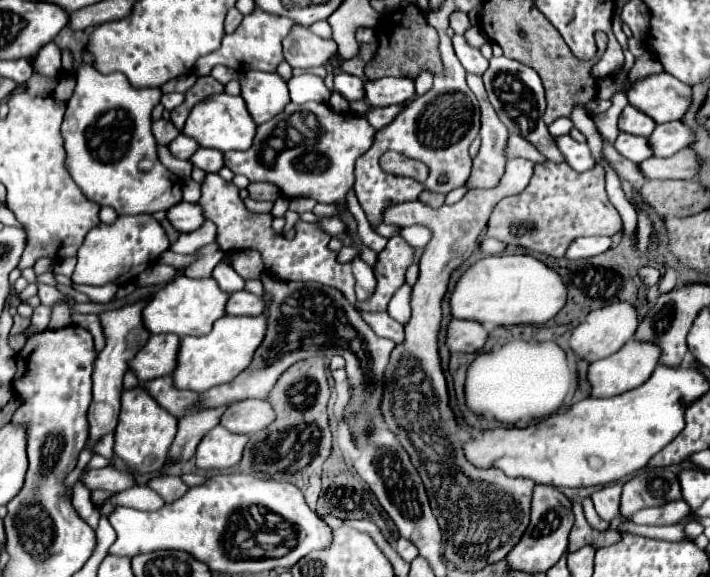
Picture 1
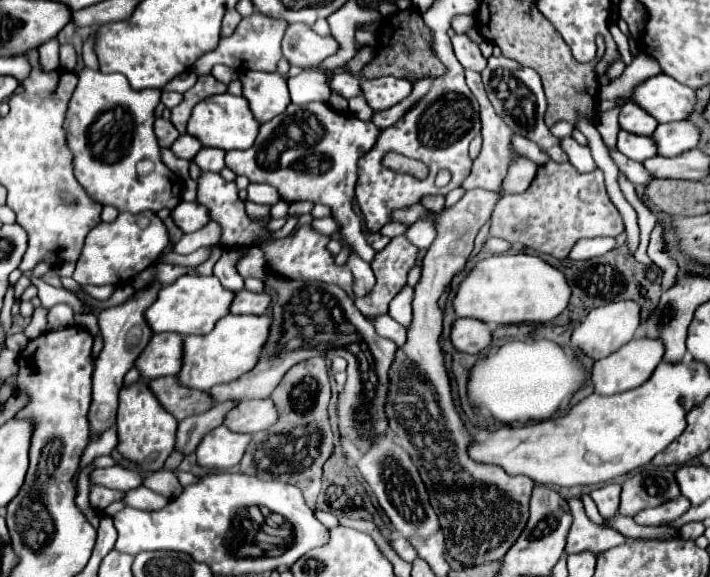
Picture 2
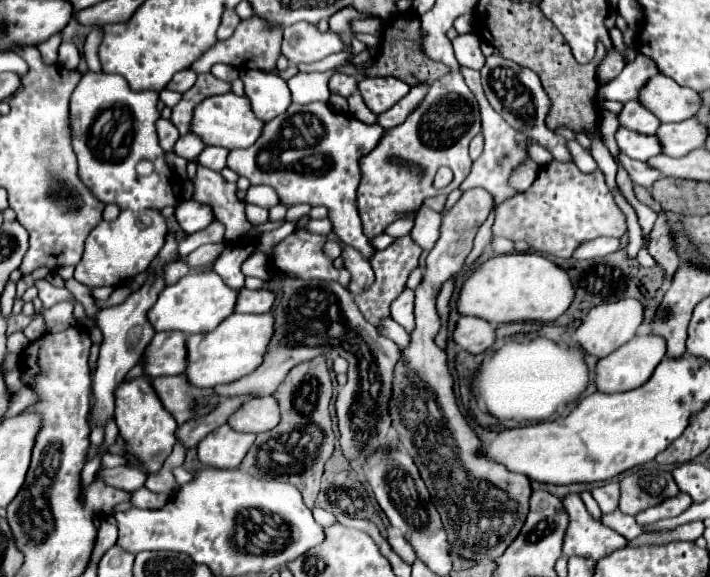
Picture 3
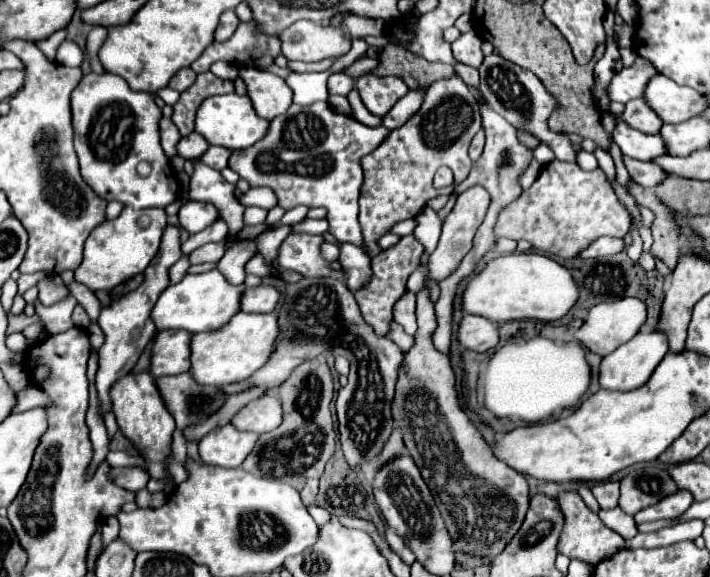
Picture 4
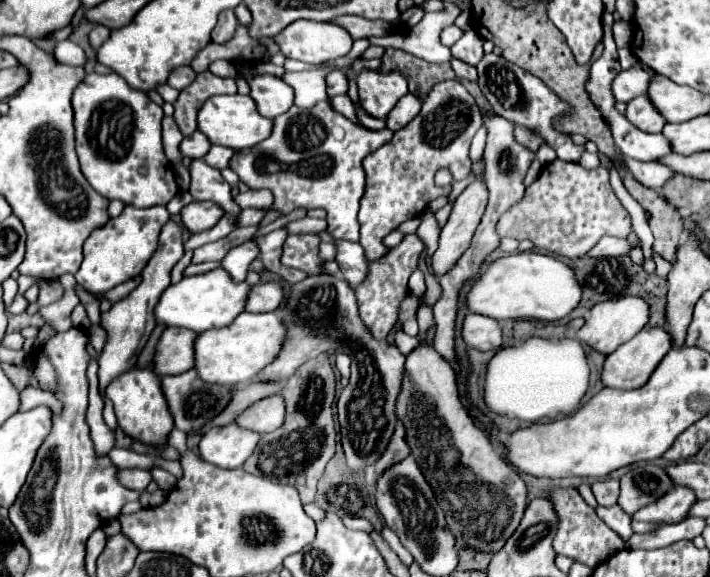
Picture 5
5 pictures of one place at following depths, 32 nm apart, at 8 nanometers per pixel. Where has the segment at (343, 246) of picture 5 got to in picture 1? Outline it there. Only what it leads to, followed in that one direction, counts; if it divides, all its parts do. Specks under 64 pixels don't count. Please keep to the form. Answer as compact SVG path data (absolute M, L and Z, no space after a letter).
M354 258L350 264L352 264L352 270L354 270L354 278L356 278L356 298L358 300L366 300L368 296L372 296L372 292L376 288L374 272L360 258Z

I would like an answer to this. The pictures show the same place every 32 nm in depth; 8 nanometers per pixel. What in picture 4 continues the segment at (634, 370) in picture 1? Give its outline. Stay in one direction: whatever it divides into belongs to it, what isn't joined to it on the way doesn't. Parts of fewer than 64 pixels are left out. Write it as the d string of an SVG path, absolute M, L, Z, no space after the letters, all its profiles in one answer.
M638 332L630 342L616 348L612 354L604 356L600 364L600 386L606 390L634 390L648 382L654 368L662 362L668 352L668 340L662 332Z

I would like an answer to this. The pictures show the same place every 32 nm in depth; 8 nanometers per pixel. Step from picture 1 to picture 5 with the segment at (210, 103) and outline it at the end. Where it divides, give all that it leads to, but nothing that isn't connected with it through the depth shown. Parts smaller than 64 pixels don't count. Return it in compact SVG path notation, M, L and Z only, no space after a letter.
M242 94L212 96L198 112L198 130L204 132L212 144L228 146L232 150L244 150L260 144L260 140L266 140L272 134L272 124L274 120L260 116L256 102L250 96Z

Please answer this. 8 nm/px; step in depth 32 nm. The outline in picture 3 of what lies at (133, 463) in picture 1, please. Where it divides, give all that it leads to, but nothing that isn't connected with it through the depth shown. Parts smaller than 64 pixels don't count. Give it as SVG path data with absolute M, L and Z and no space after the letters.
M146 374L132 380L122 380L118 384L114 418L120 428L120 436L126 440L126 452L140 460L142 468L148 474L156 474L176 442L176 420L162 406L160 398L152 388L152 380Z

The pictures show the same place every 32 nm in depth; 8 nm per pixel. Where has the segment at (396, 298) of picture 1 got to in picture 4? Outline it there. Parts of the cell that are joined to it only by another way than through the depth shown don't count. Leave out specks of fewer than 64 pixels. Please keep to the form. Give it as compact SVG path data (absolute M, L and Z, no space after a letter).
M406 292L404 298L400 298L394 306L394 316L396 316L396 322L404 328L406 334L414 336L416 334L416 316L414 316L414 310L416 310L416 296L414 292Z

